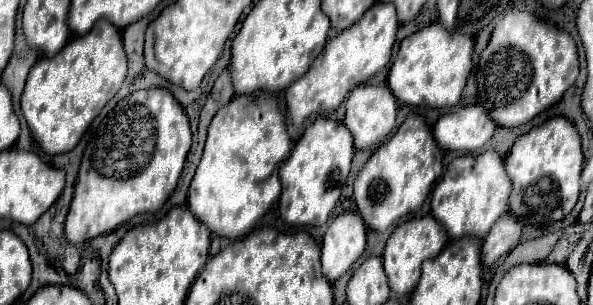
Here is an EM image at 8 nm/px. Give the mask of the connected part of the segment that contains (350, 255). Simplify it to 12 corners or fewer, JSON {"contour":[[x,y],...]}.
{"contour":[[344,212],[322,242],[322,272],[334,282],[364,254],[366,224]]}

